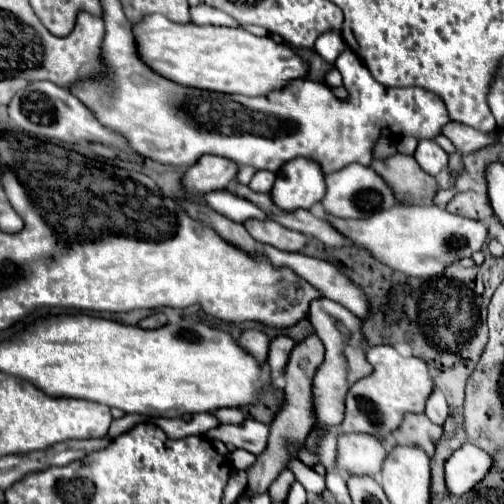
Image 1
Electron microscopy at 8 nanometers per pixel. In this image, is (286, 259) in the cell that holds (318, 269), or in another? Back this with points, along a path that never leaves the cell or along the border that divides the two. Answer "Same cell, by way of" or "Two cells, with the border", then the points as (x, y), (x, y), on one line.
Same cell, by way of (302, 265)

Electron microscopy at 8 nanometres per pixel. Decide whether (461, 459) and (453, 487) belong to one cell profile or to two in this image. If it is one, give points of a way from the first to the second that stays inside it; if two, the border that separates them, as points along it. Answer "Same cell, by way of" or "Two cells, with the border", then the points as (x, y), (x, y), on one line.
Same cell, by way of (461, 473)

